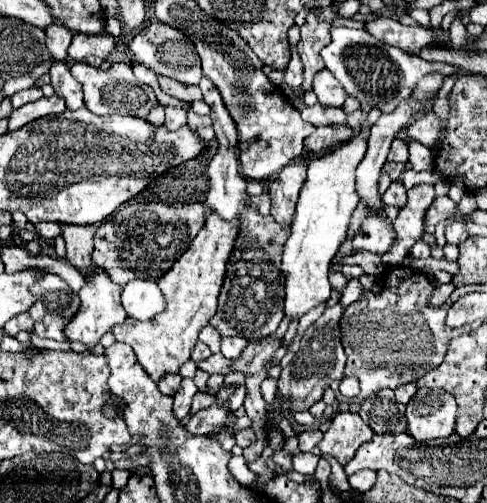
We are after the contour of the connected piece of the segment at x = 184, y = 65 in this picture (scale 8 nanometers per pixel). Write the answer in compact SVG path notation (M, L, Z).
M151 23L149 27L141 29L133 41L129 43L129 49L133 51L135 59L139 63L143 63L145 67L149 67L151 71L159 73L159 75L165 75L165 77L171 77L171 79L177 79L185 85L199 85L201 81L201 59L195 51L195 45L193 41L181 33L179 29L175 27L169 27L165 23Z

